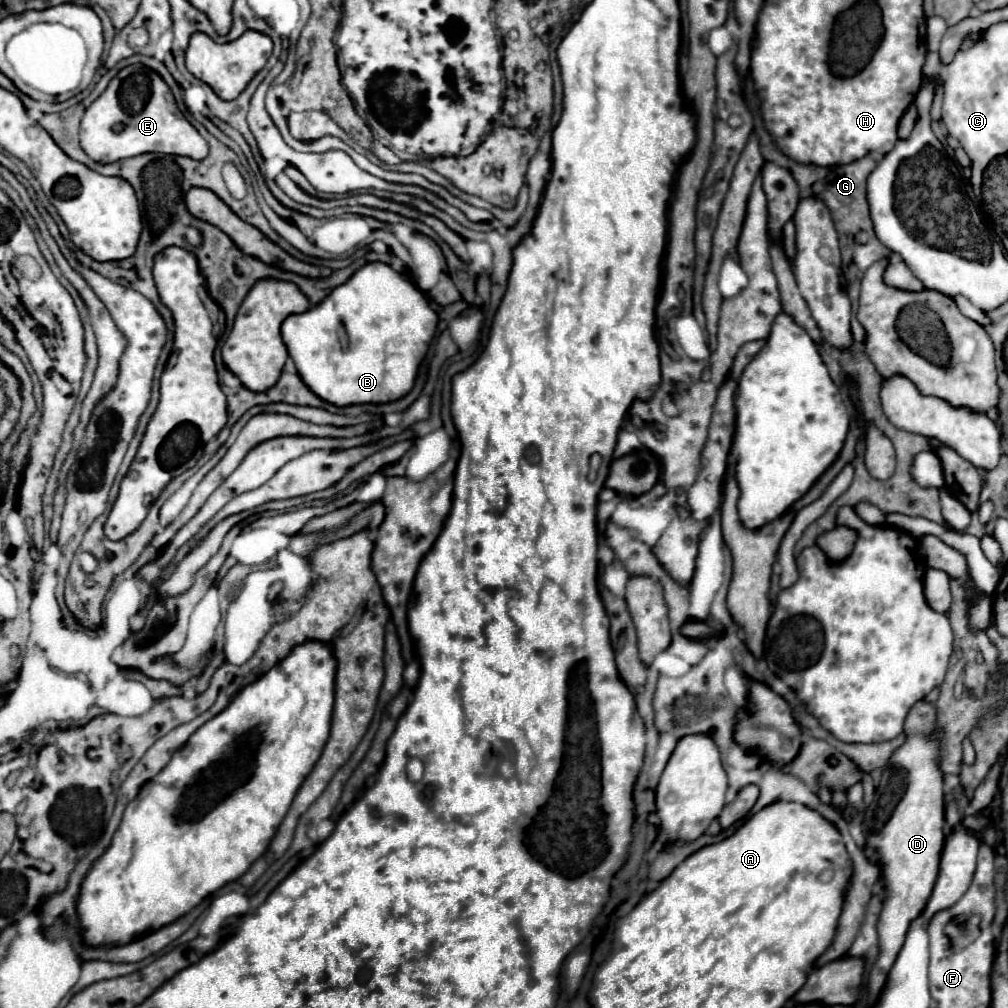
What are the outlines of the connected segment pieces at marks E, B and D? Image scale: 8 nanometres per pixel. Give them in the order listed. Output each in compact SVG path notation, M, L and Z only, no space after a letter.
M144 64L122 68L110 80L108 88L86 108L80 124L80 146L94 162L100 164L110 164L146 152L204 160L210 150L208 142L178 110L168 84Z
M370 262L318 306L288 316L282 328L302 382L318 398L334 406L350 406L386 404L406 396L428 354L436 322L436 312L418 288L388 264Z
M924 700L914 704L906 716L904 732L906 744L890 756L886 768L882 770L874 804L870 804L864 818L864 834L872 856L882 866L886 886L884 908L878 922L880 956L868 980L870 1002L876 1002L882 992L898 950L904 944L910 922L926 906L938 878L944 848L944 774L938 768L938 744L930 740L930 732L934 732L934 706Z

